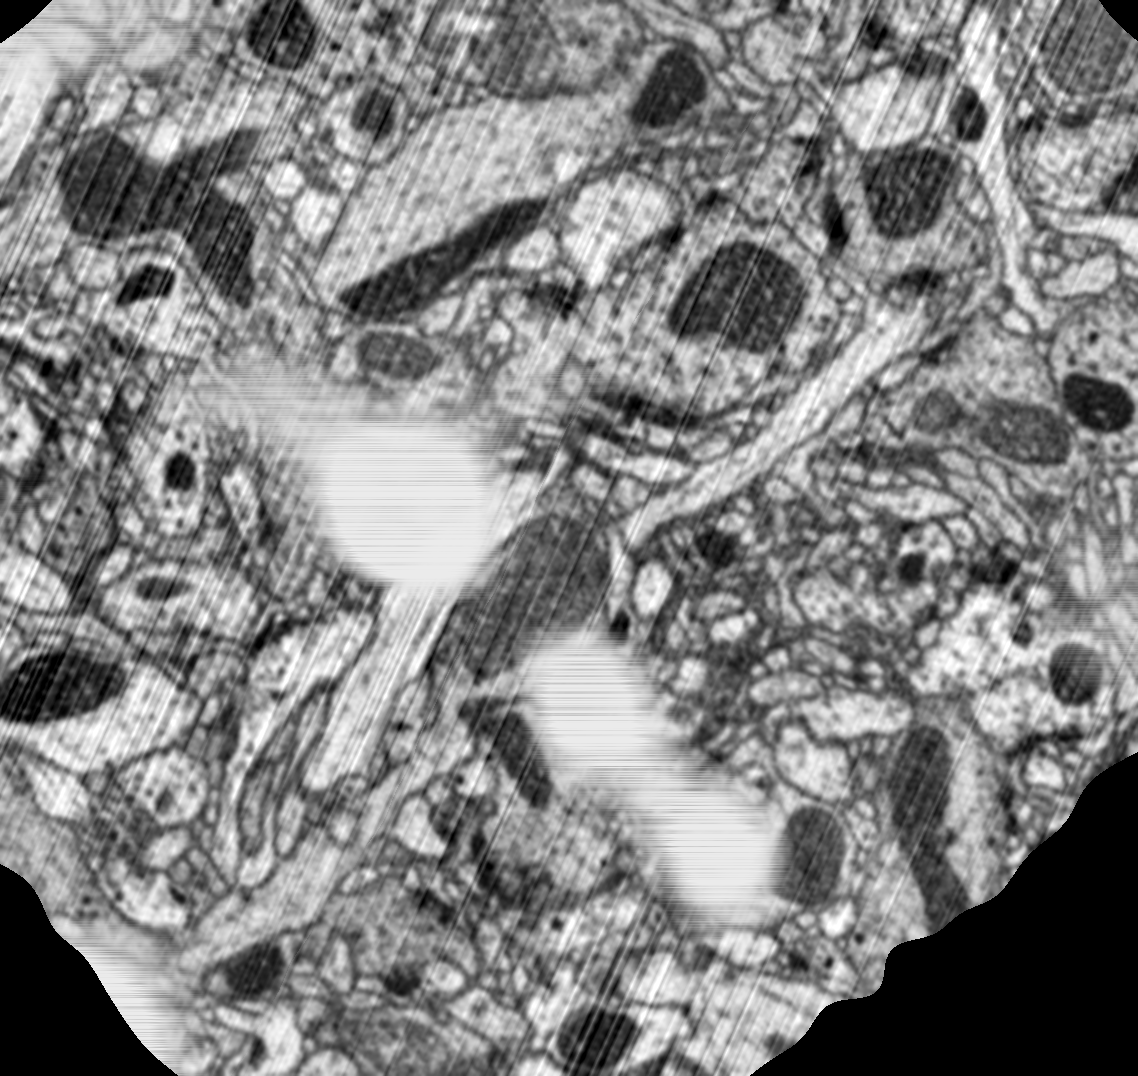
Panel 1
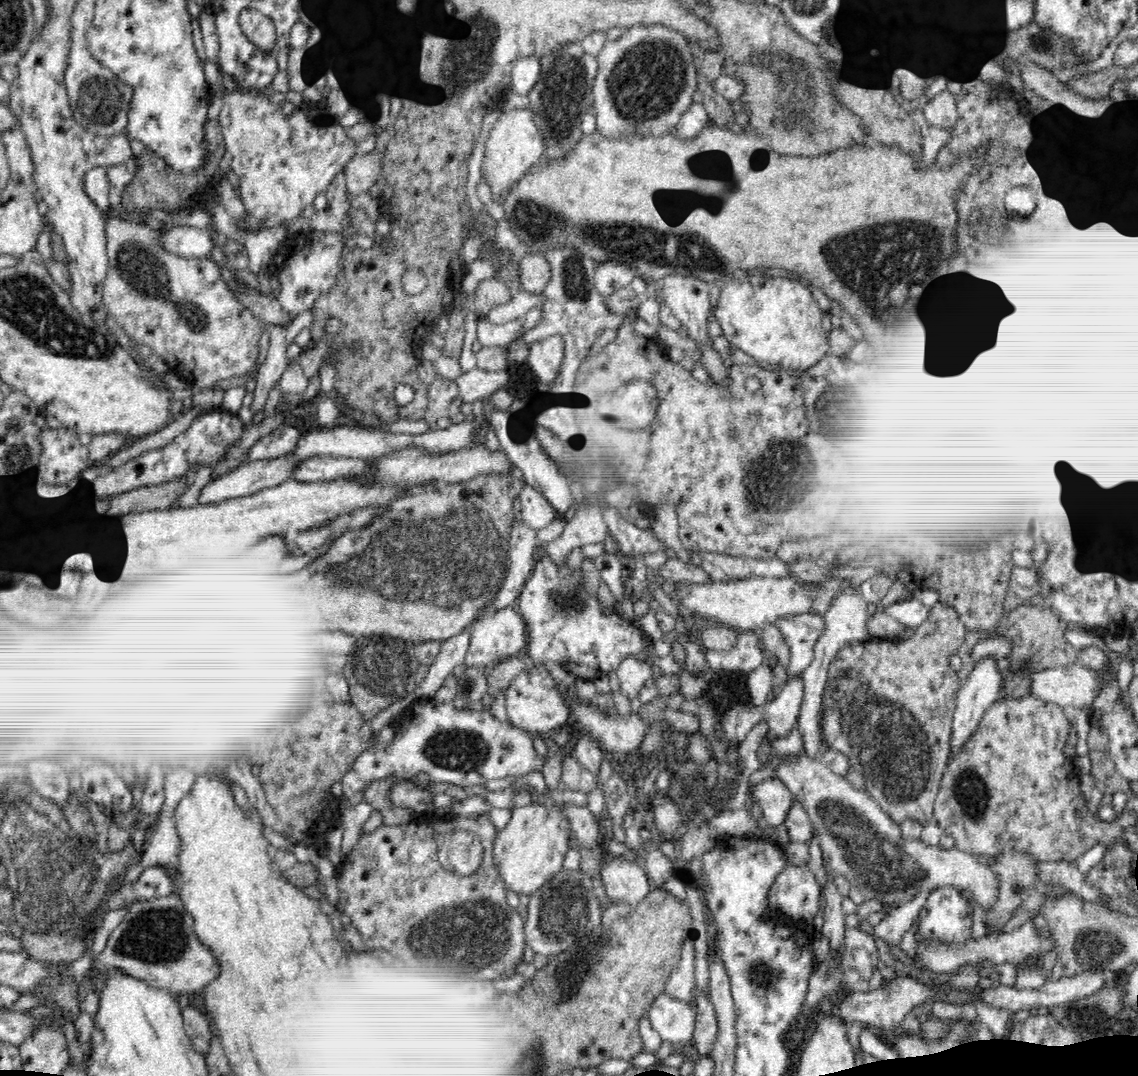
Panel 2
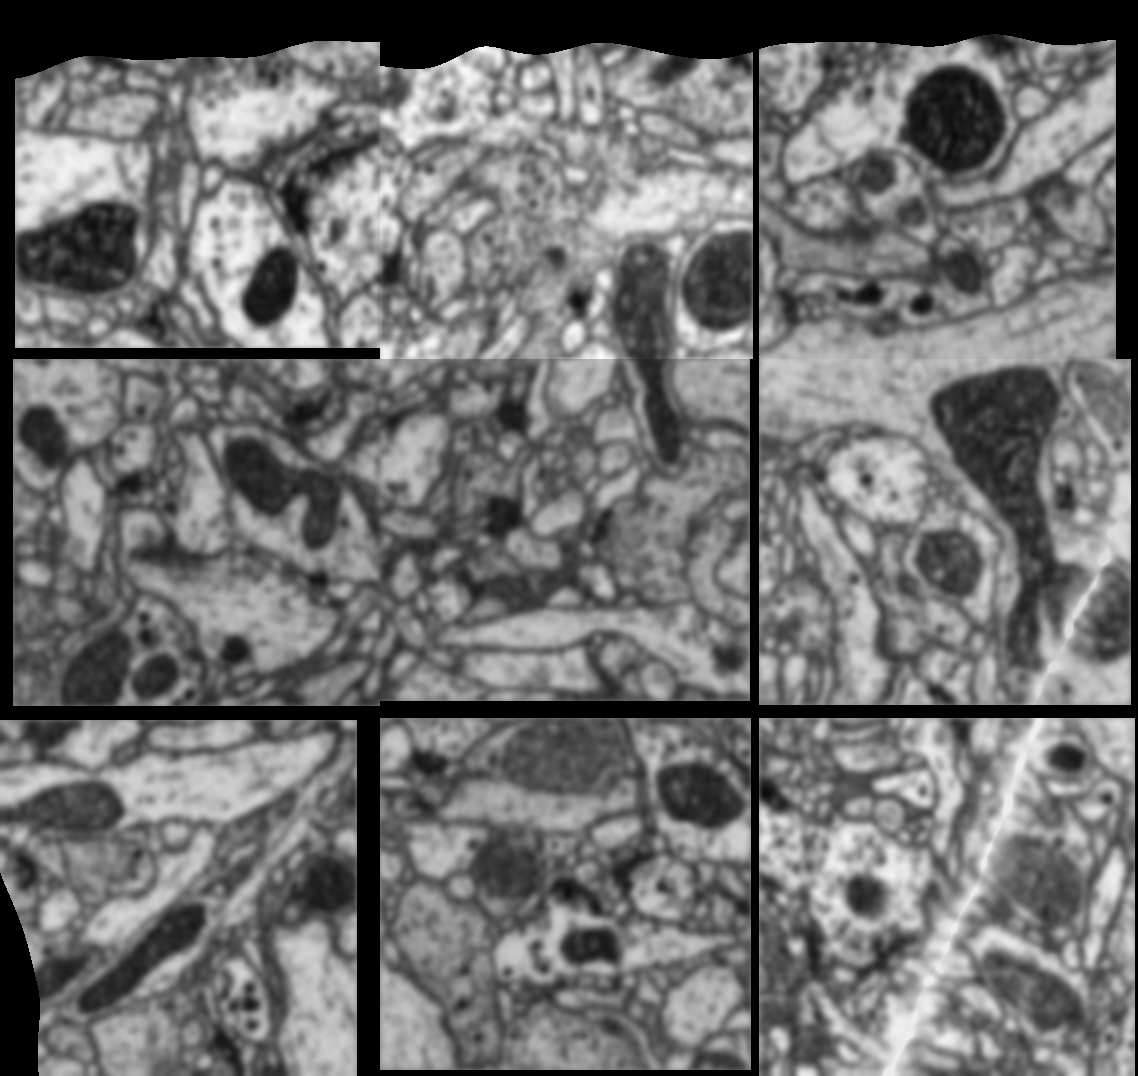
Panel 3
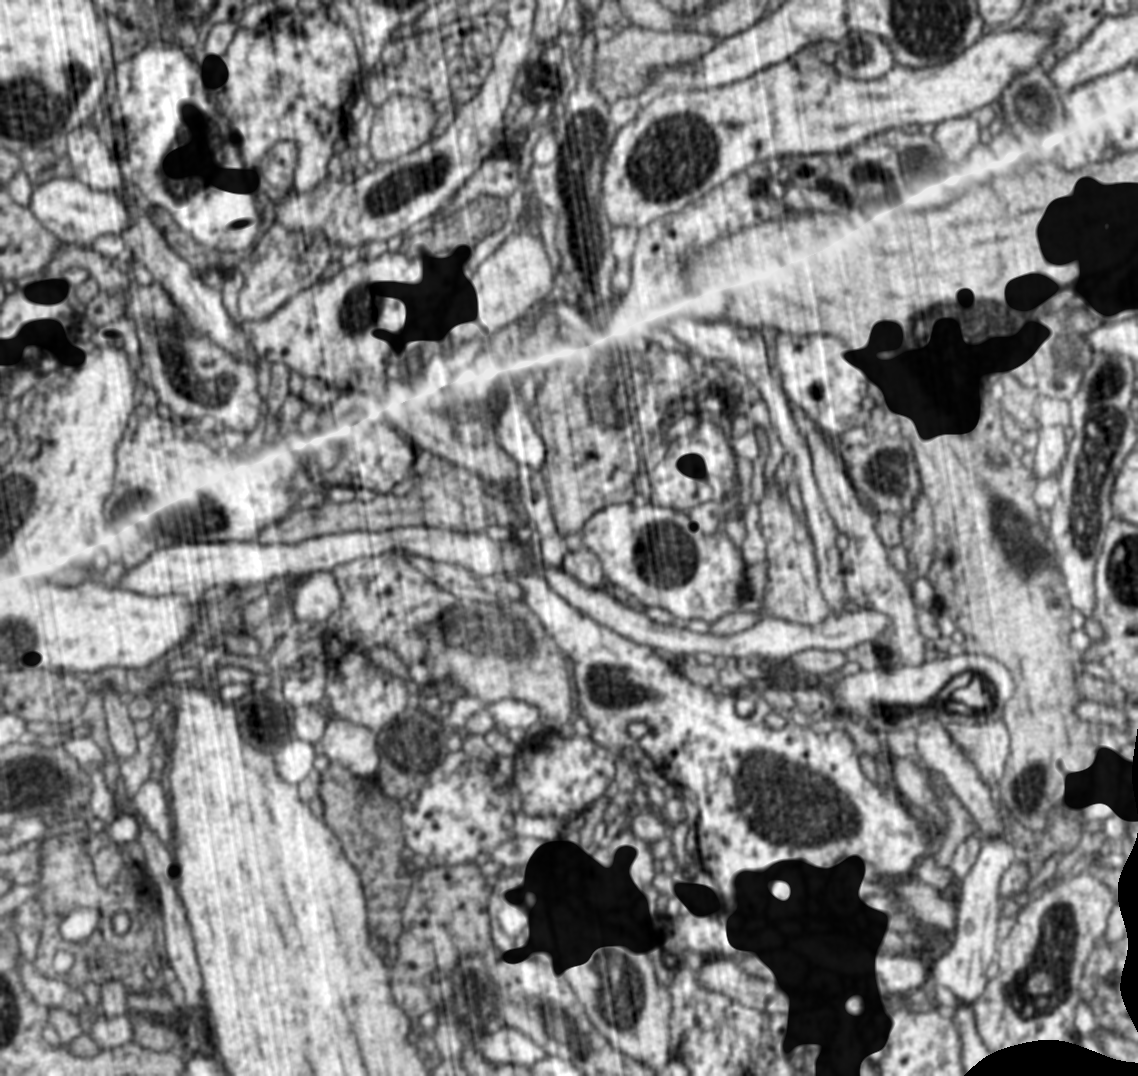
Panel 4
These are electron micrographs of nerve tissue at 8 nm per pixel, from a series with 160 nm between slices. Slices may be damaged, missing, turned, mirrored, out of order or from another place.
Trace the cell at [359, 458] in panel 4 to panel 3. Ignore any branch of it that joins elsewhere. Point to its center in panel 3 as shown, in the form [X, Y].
[450, 596]

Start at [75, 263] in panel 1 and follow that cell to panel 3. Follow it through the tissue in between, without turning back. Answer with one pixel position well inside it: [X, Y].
[444, 264]

